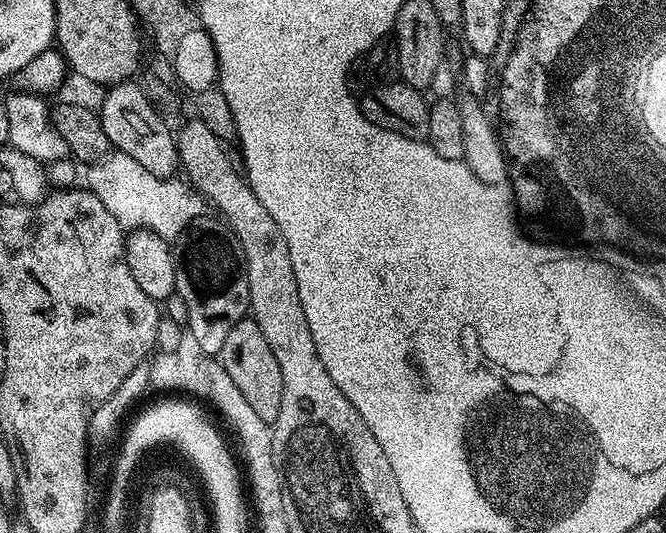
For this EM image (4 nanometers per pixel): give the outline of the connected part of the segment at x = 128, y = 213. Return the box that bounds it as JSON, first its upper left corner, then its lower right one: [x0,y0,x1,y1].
[86,151,208,240]

